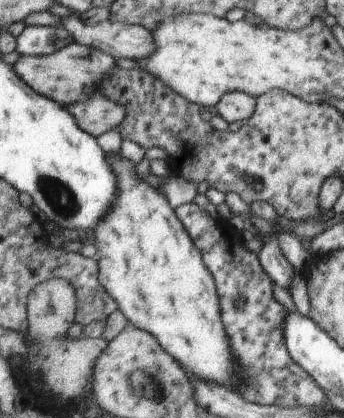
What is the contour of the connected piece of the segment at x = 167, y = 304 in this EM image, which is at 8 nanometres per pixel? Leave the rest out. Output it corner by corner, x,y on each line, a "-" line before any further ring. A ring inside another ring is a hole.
109,152
106,162
118,179
118,194
114,195
115,207
95,225
93,237
85,239
93,243
96,254
98,284
111,296
116,309
125,317
128,325
150,332
179,363
183,369
197,379
221,381
227,387
233,387
237,381
237,367
231,359
227,337
223,335
223,327
219,321
219,306
216,287
211,274
203,265
199,250
193,245
187,230
174,214
165,196
135,174
135,164
122,158
120,154

